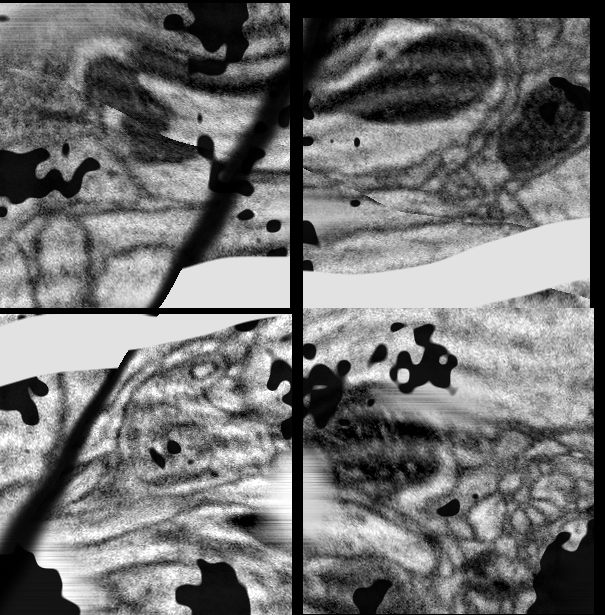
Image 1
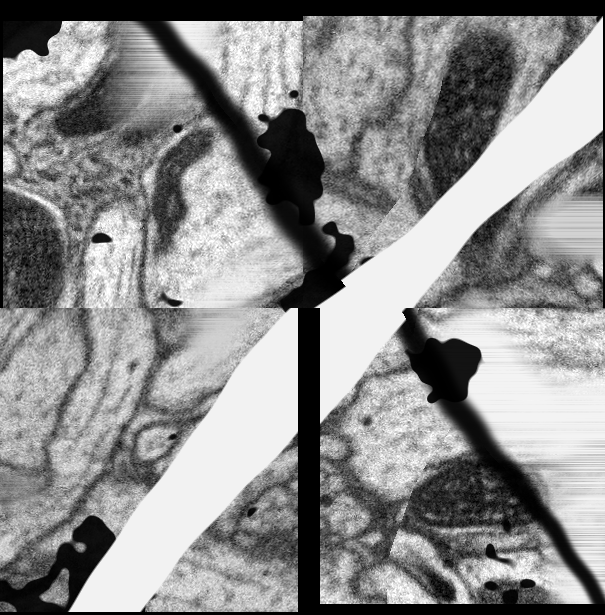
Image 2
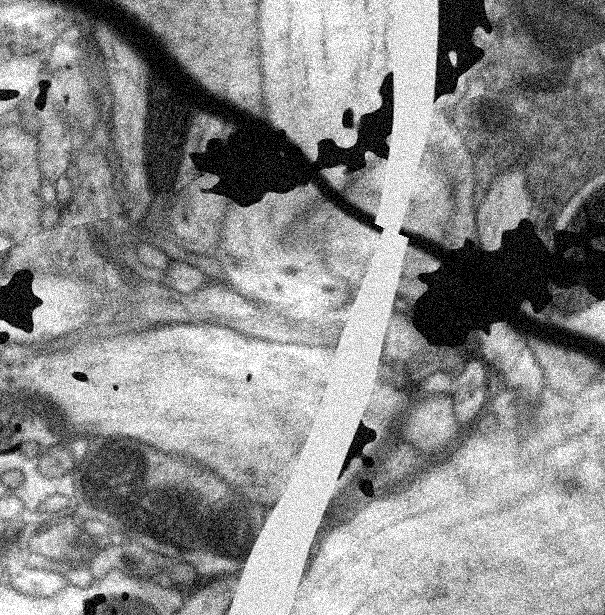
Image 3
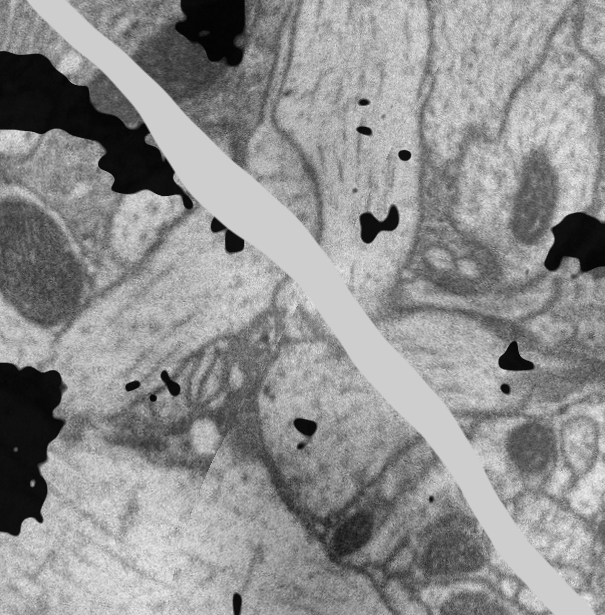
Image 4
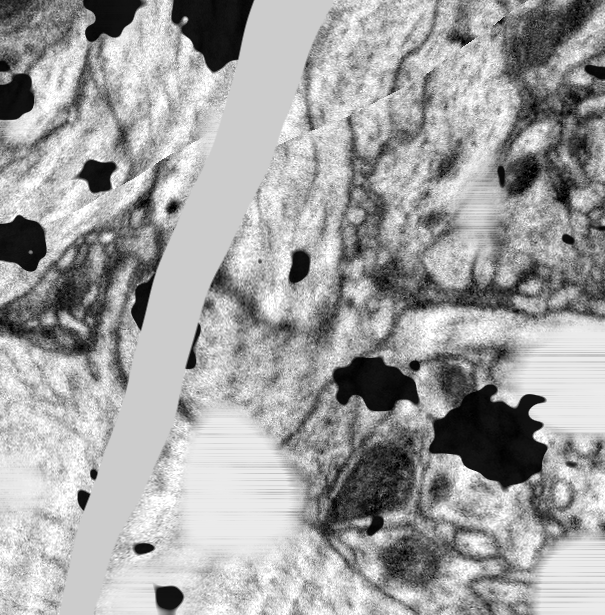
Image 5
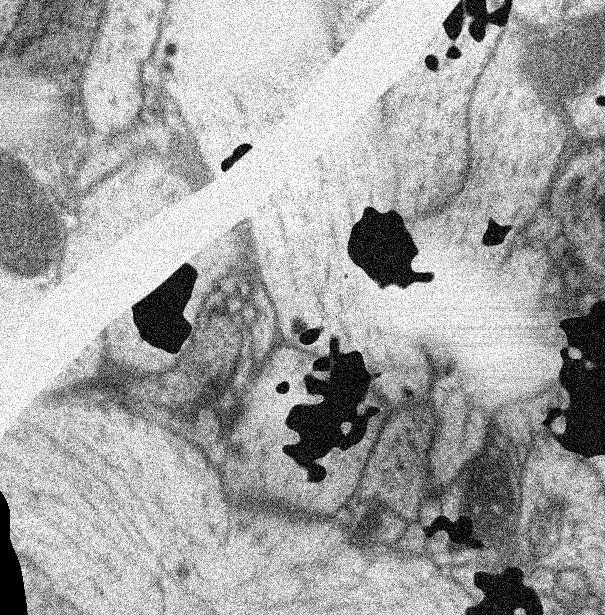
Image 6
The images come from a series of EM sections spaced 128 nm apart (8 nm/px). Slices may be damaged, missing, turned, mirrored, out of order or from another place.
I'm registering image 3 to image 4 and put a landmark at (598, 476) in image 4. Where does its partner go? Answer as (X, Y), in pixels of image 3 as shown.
(31, 487)

